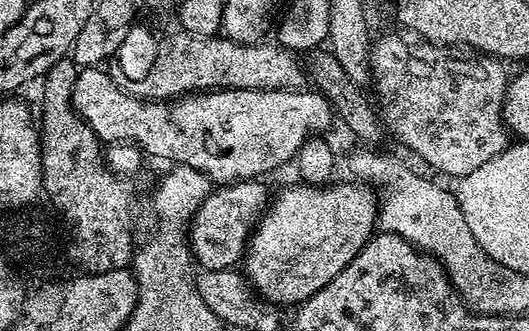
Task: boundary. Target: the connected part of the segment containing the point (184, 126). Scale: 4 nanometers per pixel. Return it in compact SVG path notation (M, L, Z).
M86 67L80 73L82 78L80 83L76 83L74 93L76 107L80 107L84 119L88 119L88 123L92 123L92 127L96 127L96 131L104 135L104 139L152 147L152 151L160 151L160 155L176 155L176 159L184 159L184 163L187 163L190 169L207 175L216 185L232 184L239 180L259 180L267 171L272 171L283 163L291 164L310 133L324 133L332 121L334 122L332 105L316 89L209 89L203 93L192 93L187 97L177 98L169 105L164 101L134 98L118 85L114 85L107 70L100 67Z

